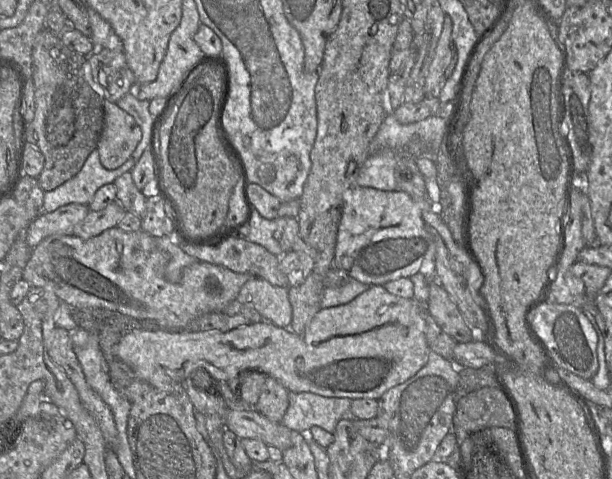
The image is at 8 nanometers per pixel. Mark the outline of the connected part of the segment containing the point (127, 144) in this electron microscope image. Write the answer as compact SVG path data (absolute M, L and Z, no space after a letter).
M104 100L104 124L97 142L100 162L113 170L131 157L142 138L142 131L133 116L116 103Z

